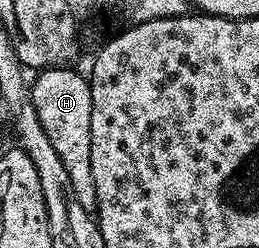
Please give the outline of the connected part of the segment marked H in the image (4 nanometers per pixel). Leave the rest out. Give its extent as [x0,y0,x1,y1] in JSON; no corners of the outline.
[32,66,96,212]

